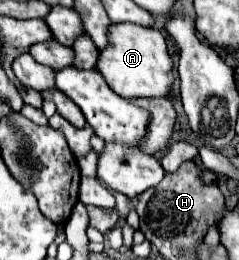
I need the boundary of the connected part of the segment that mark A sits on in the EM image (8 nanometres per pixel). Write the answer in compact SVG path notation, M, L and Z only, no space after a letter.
M112 24L108 28L108 46L100 50L96 70L106 78L108 86L122 98L160 98L172 88L172 58L160 30L138 24Z

